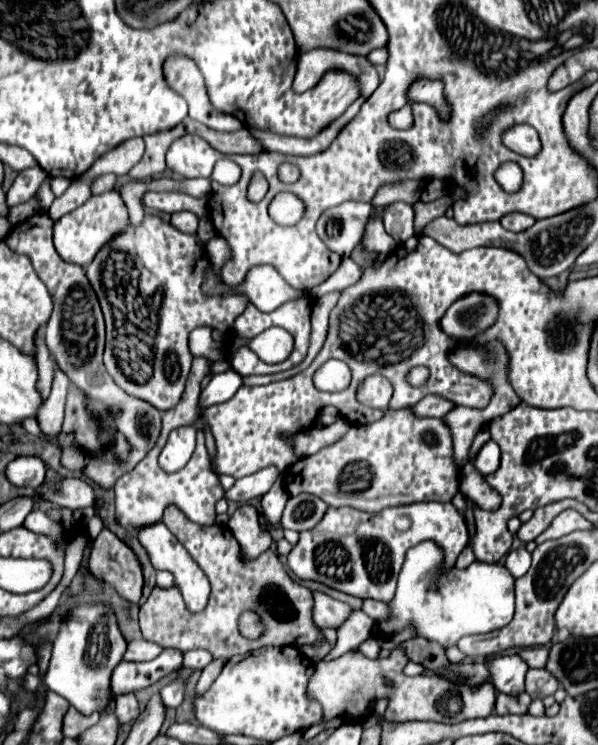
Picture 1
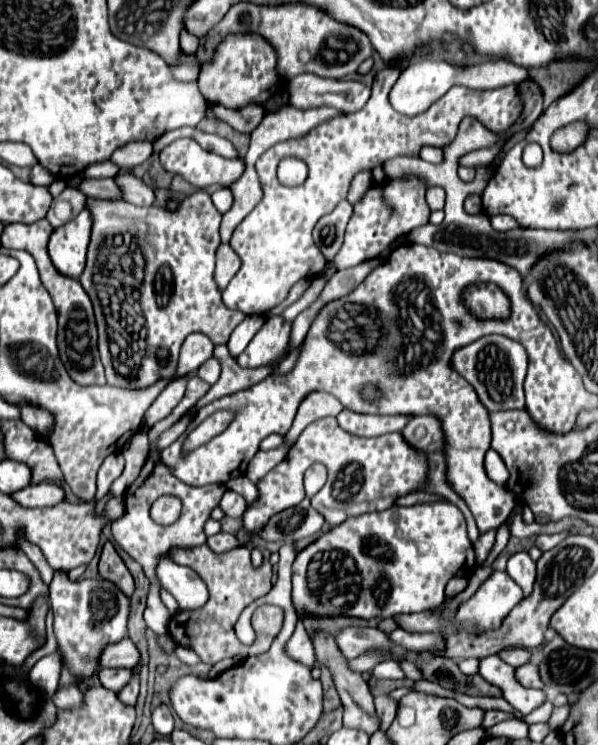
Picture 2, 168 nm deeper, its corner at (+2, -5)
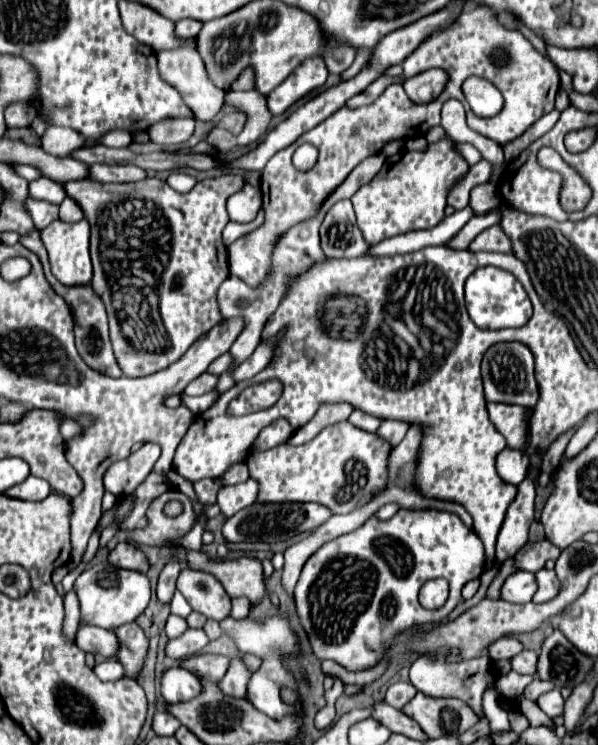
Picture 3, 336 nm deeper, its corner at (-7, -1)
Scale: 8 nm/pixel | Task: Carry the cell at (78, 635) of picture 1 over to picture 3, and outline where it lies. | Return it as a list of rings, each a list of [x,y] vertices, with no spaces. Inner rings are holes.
[[[95,564],[93,568],[87,568],[73,584],[73,592],[79,598],[81,608],[81,626],[99,626],[105,630],[115,630],[123,624],[135,622],[137,616],[147,608],[151,598],[149,580],[141,572],[131,572],[115,566],[101,566]]]

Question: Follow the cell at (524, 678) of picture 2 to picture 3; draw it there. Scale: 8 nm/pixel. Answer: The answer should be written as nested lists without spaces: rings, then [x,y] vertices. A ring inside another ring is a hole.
[[[523,650],[519,656],[511,658],[511,666],[515,672],[519,674],[529,674],[529,676],[535,676],[537,674],[537,652],[531,652],[531,650]]]

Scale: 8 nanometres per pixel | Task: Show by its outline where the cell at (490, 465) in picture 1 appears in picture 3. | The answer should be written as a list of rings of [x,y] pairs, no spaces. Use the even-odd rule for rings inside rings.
[[[501,450],[497,454],[497,472],[509,484],[519,484],[529,470],[529,456],[521,450]]]

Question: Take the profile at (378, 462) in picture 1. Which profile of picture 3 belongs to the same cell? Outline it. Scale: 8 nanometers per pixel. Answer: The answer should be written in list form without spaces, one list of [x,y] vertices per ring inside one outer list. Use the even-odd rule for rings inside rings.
[[[337,422],[323,428],[317,438],[303,446],[277,446],[265,452],[251,452],[249,474],[259,484],[259,504],[271,502],[317,502],[333,514],[347,514],[369,504],[389,478],[391,444],[377,434],[365,432],[351,422]],[[349,462],[349,476],[347,466]]]

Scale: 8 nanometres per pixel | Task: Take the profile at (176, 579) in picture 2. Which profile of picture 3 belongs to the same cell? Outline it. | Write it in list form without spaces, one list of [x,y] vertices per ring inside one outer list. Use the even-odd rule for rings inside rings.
[[[183,568],[177,578],[177,590],[187,598],[195,612],[201,612],[203,616],[215,620],[229,616],[231,598],[219,580],[215,580],[215,576],[201,570]]]

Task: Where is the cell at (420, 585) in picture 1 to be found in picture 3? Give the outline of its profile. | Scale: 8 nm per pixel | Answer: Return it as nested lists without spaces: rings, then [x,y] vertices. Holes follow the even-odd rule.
[[[515,572],[501,586],[501,598],[513,604],[531,602],[535,594],[535,578],[531,572]]]

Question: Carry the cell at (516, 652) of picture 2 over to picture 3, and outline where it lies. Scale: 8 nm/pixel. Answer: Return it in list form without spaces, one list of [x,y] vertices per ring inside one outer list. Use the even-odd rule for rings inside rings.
[[[507,636],[507,640],[497,640],[497,644],[491,644],[489,656],[491,656],[491,660],[503,660],[503,658],[509,660],[509,658],[517,656],[521,650],[523,650],[523,644],[517,638]]]

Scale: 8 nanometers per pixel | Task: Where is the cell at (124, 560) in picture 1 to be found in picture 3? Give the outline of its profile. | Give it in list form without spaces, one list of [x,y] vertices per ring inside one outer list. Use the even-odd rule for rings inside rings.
[[[119,542],[111,552],[109,552],[109,562],[117,568],[125,568],[125,570],[135,570],[145,574],[149,570],[147,558],[129,542]]]

